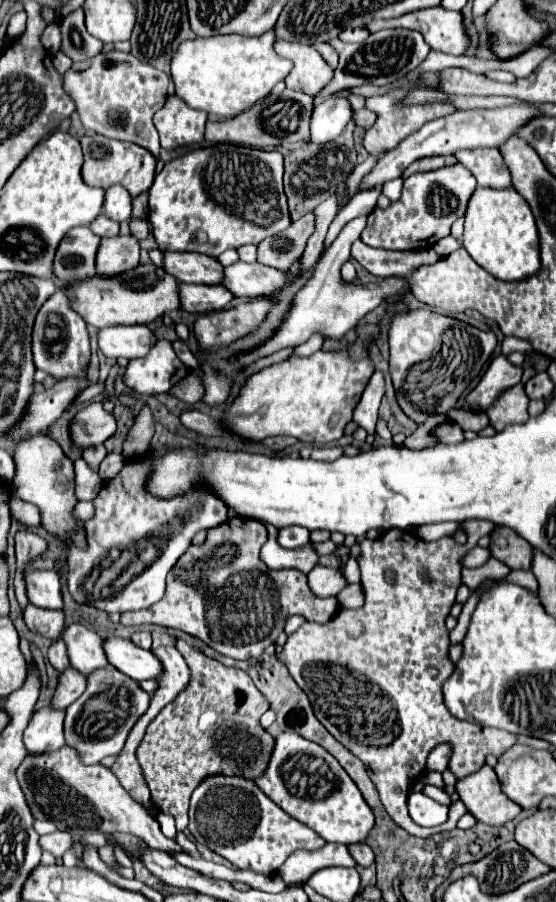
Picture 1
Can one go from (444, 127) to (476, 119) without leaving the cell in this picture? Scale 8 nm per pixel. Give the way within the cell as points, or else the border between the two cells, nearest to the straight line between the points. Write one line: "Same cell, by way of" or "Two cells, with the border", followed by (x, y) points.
Same cell, by way of (460, 126)

